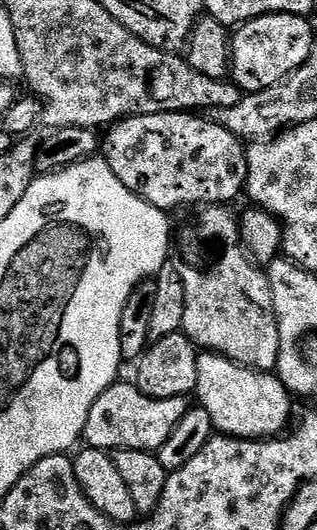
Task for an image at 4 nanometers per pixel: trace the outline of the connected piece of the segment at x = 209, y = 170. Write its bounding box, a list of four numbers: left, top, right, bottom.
[102,112,248,211]

